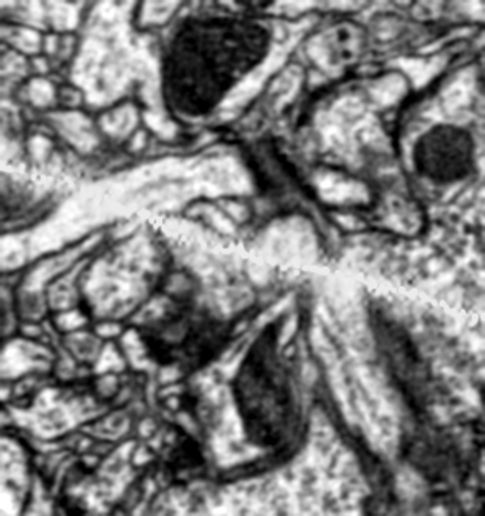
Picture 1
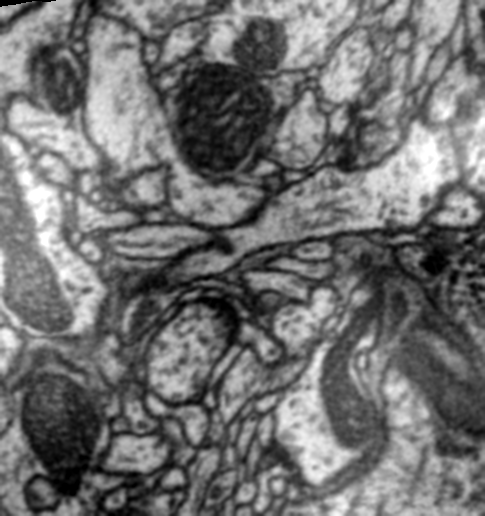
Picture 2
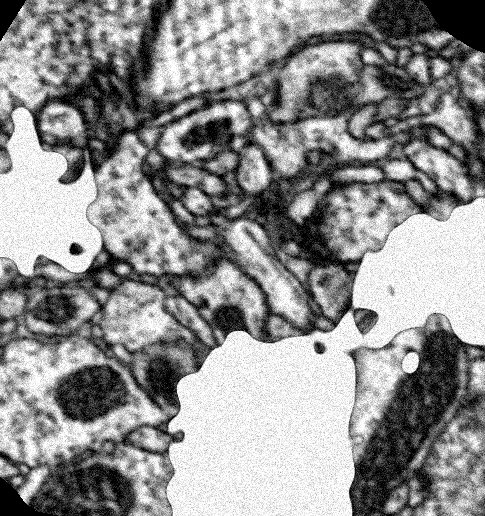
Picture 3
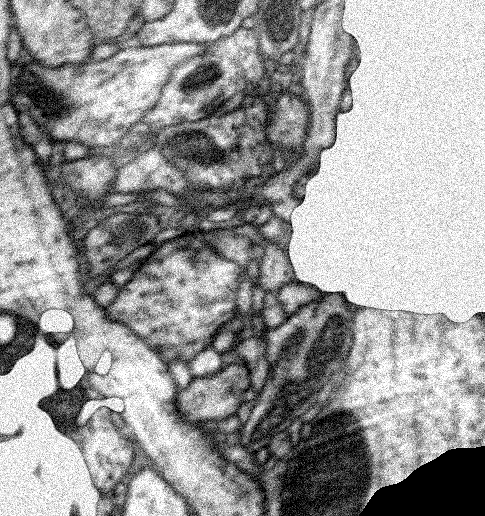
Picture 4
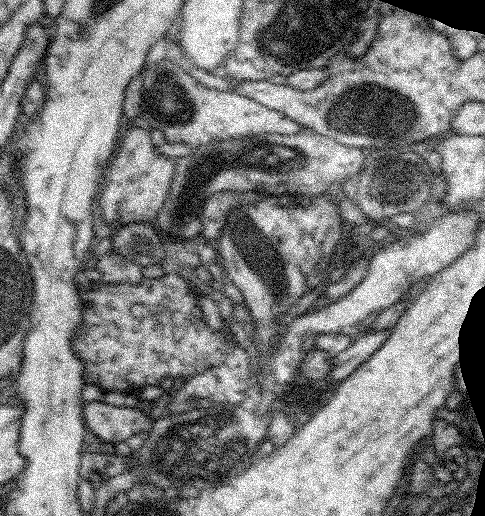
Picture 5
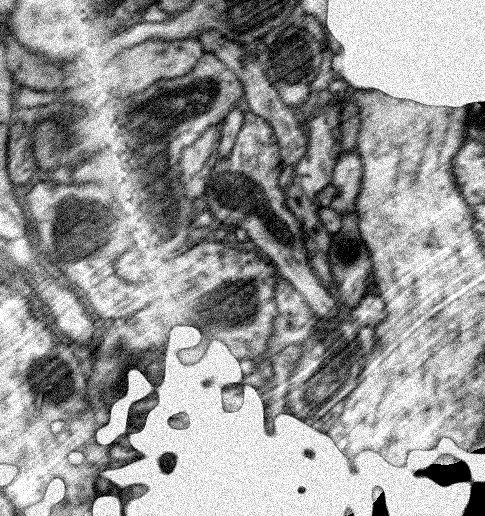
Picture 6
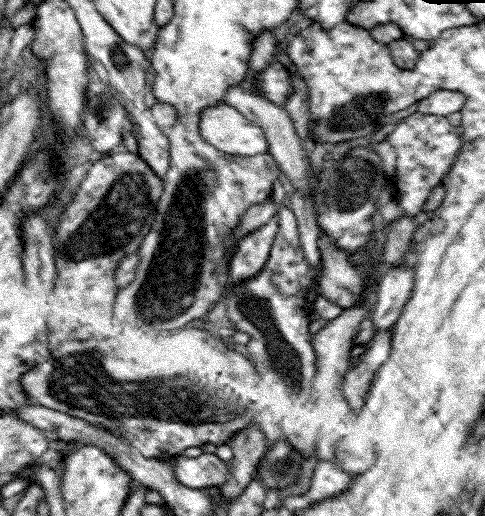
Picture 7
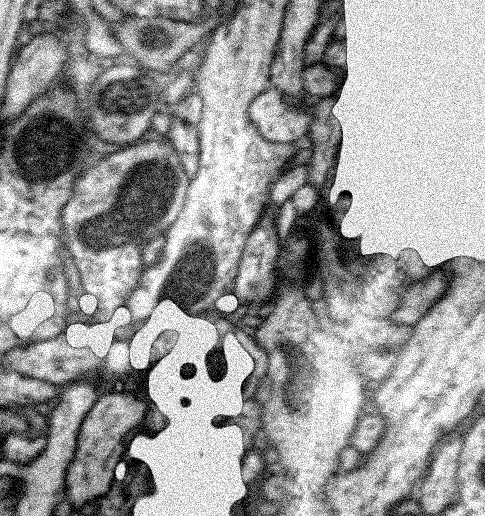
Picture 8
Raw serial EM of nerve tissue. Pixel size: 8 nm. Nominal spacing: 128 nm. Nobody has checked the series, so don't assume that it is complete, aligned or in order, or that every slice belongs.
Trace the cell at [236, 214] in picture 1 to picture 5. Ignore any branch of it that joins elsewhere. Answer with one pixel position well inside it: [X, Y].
[327, 342]

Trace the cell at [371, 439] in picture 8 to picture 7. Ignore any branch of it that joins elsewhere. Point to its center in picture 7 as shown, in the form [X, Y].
[353, 455]

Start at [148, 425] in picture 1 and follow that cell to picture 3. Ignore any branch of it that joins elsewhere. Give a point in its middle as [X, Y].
[417, 67]

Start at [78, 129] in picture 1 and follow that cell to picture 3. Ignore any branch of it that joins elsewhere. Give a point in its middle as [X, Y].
[285, 296]

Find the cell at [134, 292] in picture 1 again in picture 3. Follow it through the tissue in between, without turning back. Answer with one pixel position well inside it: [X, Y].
[357, 220]

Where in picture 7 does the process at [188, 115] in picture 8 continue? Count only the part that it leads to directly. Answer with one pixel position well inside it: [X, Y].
[163, 115]

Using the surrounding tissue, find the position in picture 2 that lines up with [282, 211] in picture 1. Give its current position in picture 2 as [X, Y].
[338, 239]

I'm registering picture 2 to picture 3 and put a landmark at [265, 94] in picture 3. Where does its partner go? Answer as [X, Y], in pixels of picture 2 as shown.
[356, 368]

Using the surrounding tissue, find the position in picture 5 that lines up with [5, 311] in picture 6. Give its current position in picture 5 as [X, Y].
[8, 189]

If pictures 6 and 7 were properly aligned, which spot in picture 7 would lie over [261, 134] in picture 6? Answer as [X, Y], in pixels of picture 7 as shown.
[297, 254]

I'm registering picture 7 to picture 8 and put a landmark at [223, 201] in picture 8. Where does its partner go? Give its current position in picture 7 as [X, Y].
[205, 205]

